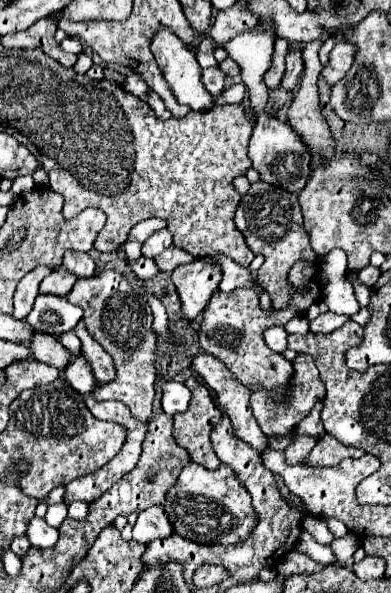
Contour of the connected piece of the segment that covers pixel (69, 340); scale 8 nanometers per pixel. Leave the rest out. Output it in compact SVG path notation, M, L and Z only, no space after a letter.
M71 330L71 332L67 332L67 334L63 334L61 336L61 342L63 342L63 346L71 352L71 356L77 356L77 350L81 348L81 342L79 342L79 338L77 338L77 334Z

